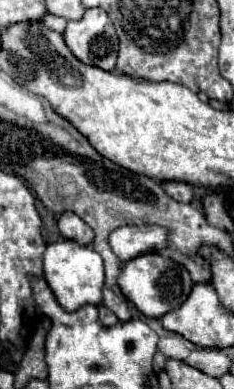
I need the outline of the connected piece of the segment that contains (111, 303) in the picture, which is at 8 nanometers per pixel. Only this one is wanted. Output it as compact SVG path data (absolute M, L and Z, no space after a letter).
M104 288L102 294L104 294L104 296L102 296L104 306L106 306L108 310L112 310L112 312L118 316L120 322L128 322L128 320L132 320L130 306L128 306L128 302L126 302L122 296L116 296L110 288Z

